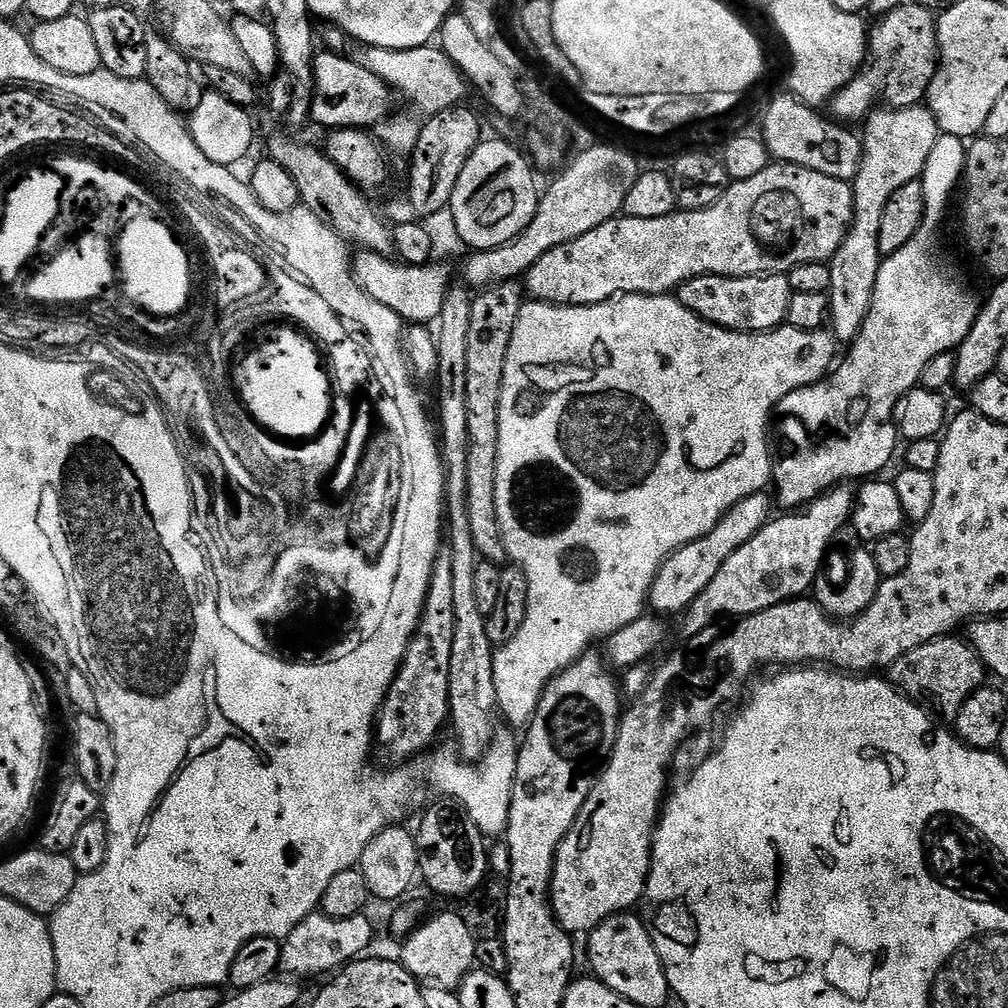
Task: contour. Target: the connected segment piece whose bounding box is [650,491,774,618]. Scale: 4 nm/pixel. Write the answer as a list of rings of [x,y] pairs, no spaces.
[[[767,491],[754,494],[735,504],[718,521],[714,530],[710,530],[710,534],[673,552],[671,558],[660,567],[652,583],[651,611],[664,618],[669,618],[668,616],[674,615],[675,612],[677,614],[687,612],[694,598],[698,598],[698,594],[702,594],[702,590],[710,586],[710,578],[714,578],[714,574],[722,570],[722,562],[726,562],[726,558],[730,558],[730,554],[738,550],[738,546],[746,546],[746,542],[750,542],[750,538],[754,538],[754,534],[758,534],[758,530],[762,530],[762,526],[773,519],[772,508],[774,509],[774,500]]]

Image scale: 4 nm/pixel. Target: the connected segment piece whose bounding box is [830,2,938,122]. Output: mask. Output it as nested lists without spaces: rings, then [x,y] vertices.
[[[901,2],[875,22],[876,29],[873,27],[870,32],[866,63],[856,77],[830,101],[831,115],[837,121],[863,121],[873,111],[872,100],[879,96],[889,108],[915,108],[925,103],[938,63],[937,17],[914,2]]]

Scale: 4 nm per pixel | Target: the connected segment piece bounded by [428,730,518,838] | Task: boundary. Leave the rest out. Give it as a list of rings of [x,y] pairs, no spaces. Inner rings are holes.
[[[504,730],[497,731],[492,737],[488,752],[476,762],[465,762],[455,751],[431,753],[432,764],[428,768],[428,776],[432,784],[440,792],[453,796],[455,803],[468,811],[468,816],[478,826],[478,830],[486,838],[503,837],[508,830],[510,818],[510,798],[514,790],[516,777],[516,753],[518,740]]]

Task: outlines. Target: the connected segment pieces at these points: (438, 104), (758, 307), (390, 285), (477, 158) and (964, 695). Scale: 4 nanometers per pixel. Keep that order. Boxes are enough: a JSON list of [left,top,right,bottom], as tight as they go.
[[363,46,466,118],[674,275,792,332],[352,250,453,326],[450,139,540,250],[886,634,986,722]]

